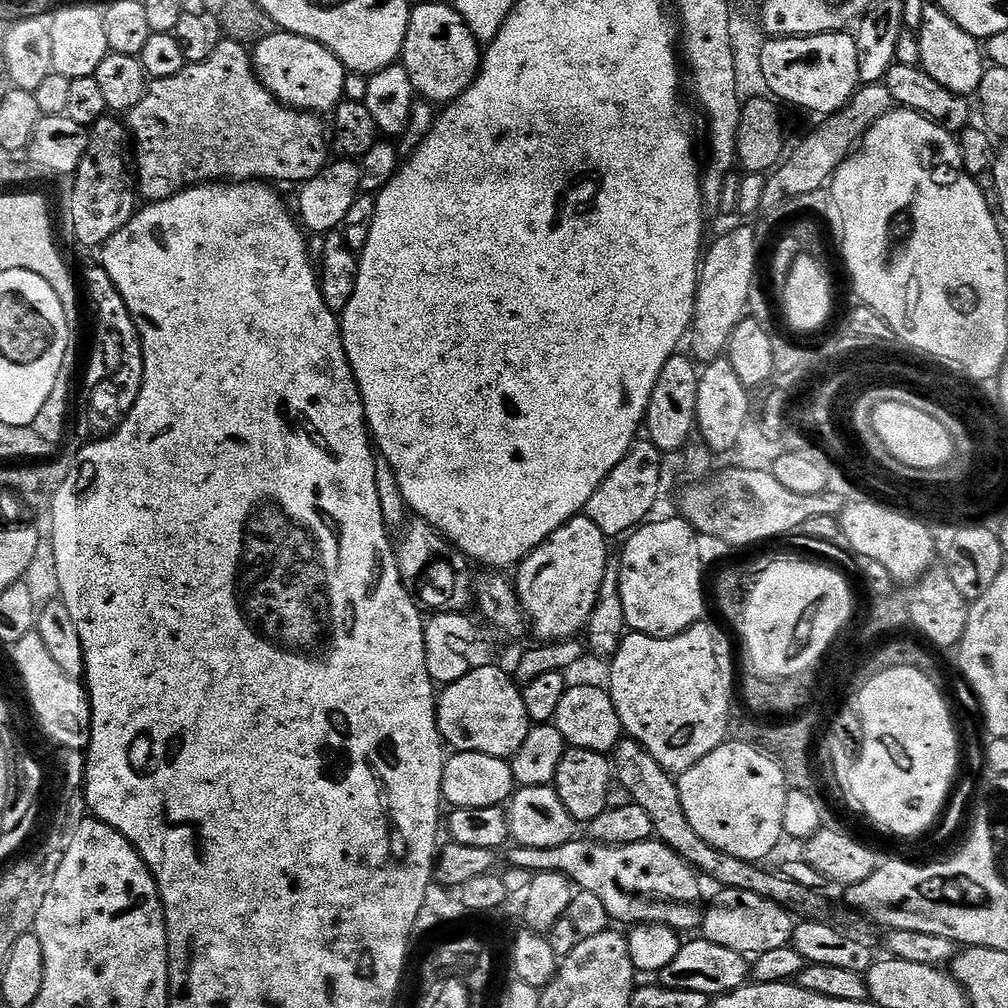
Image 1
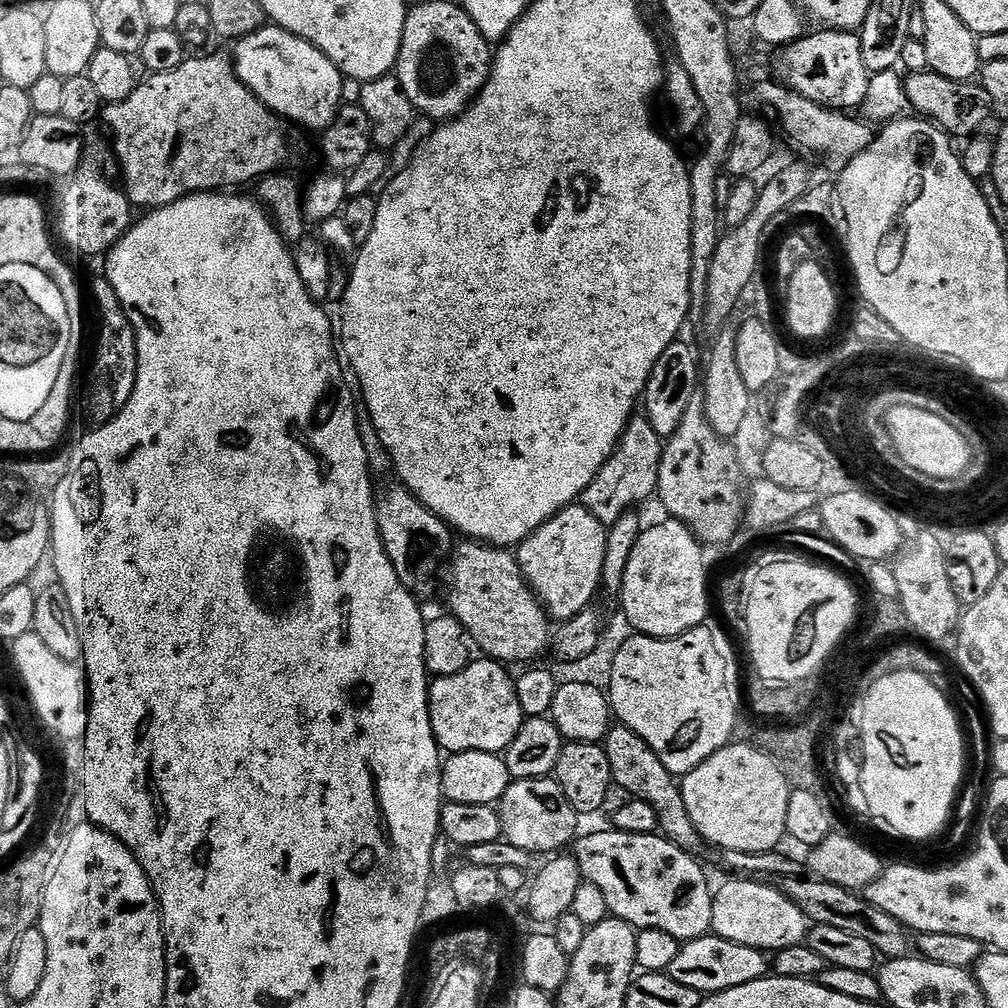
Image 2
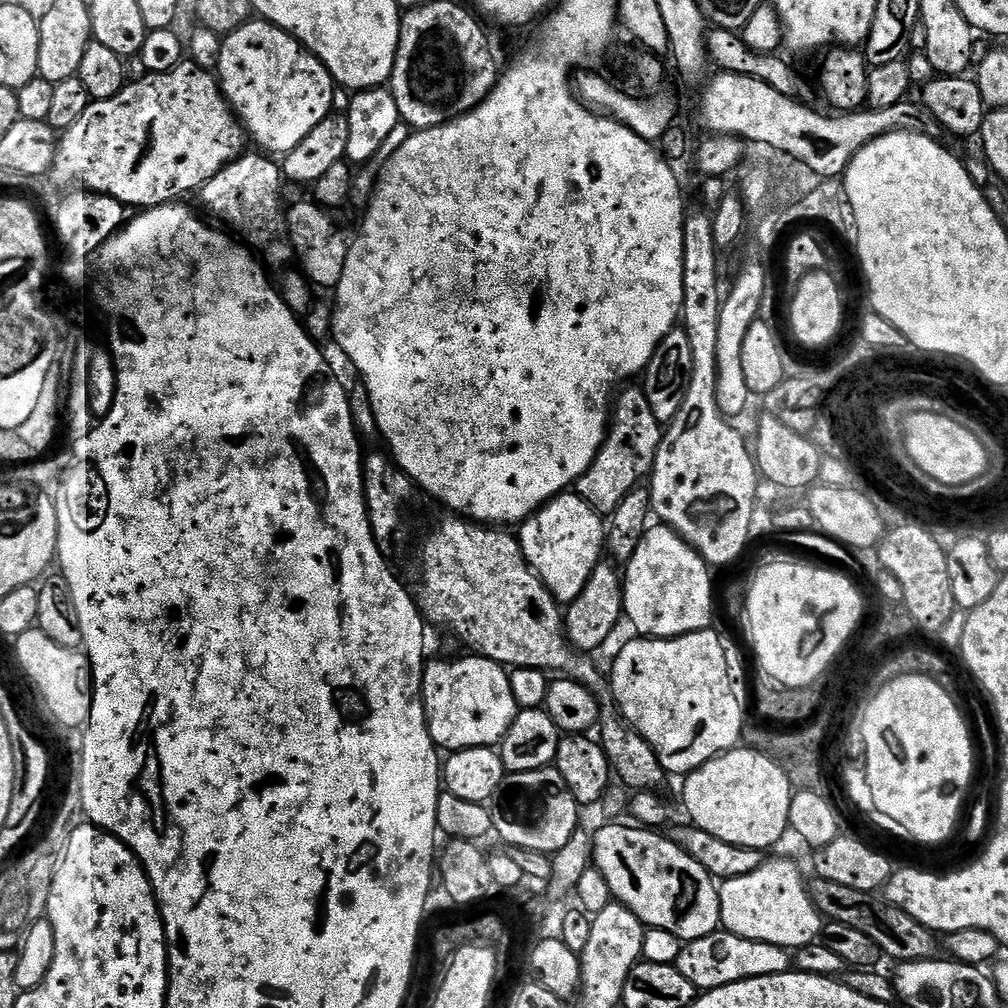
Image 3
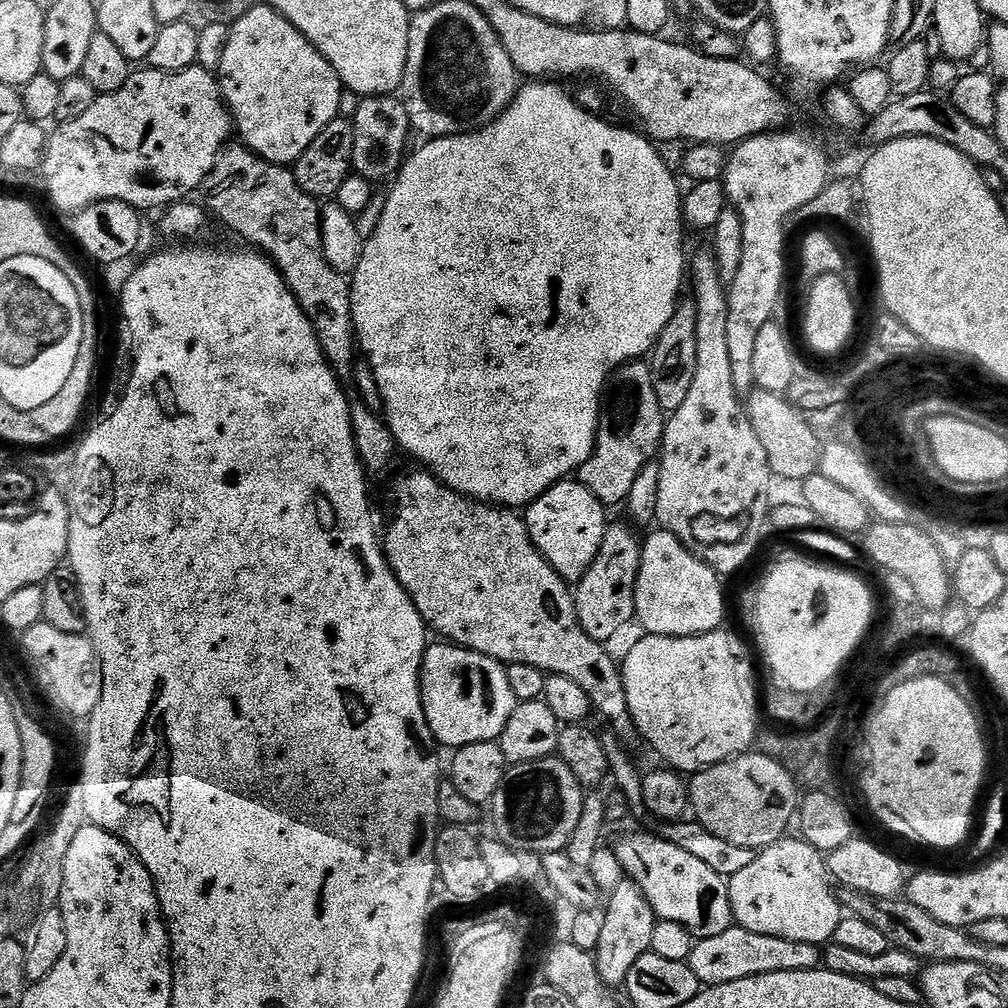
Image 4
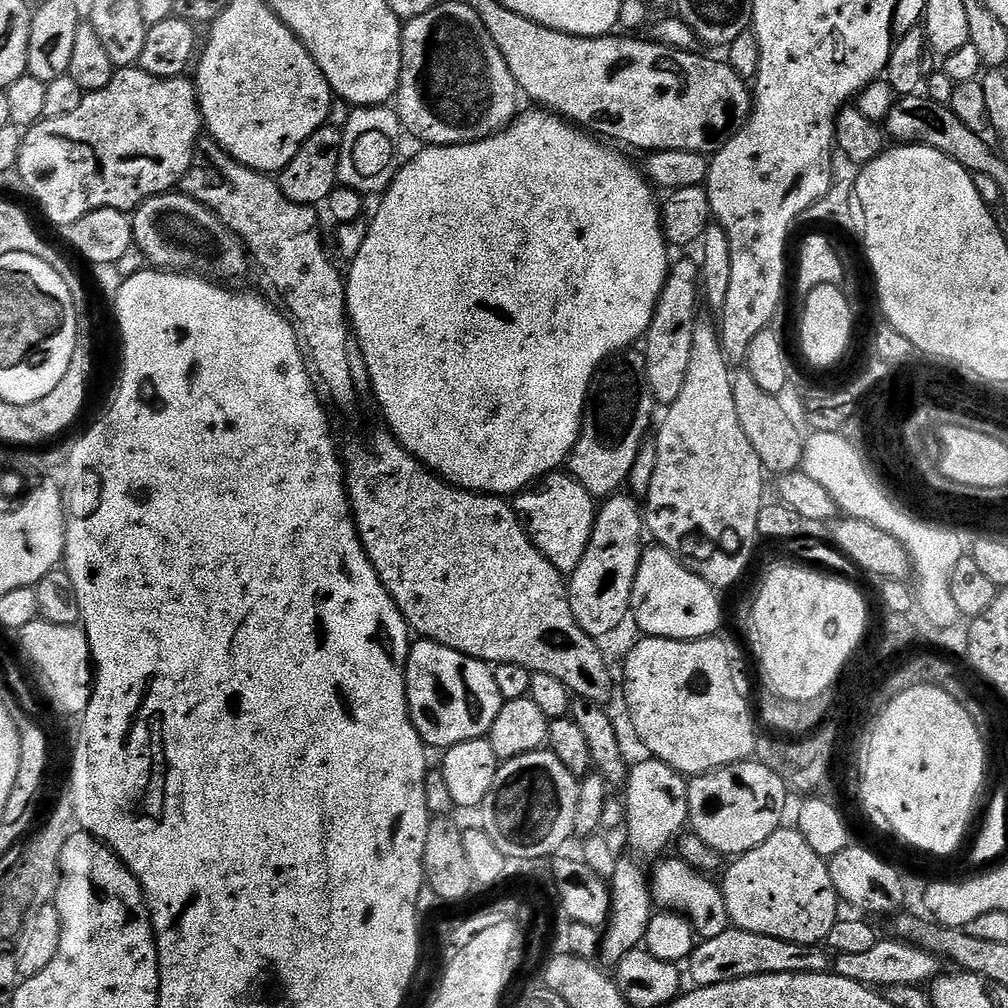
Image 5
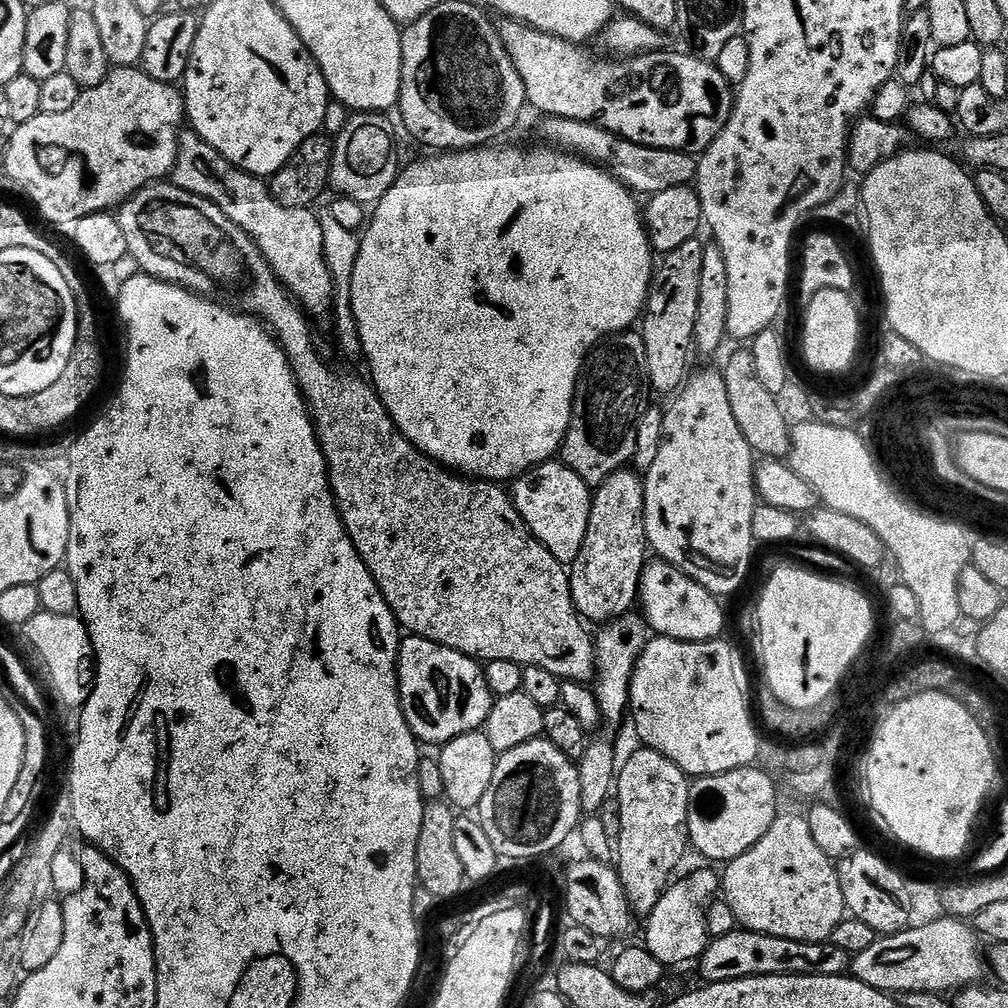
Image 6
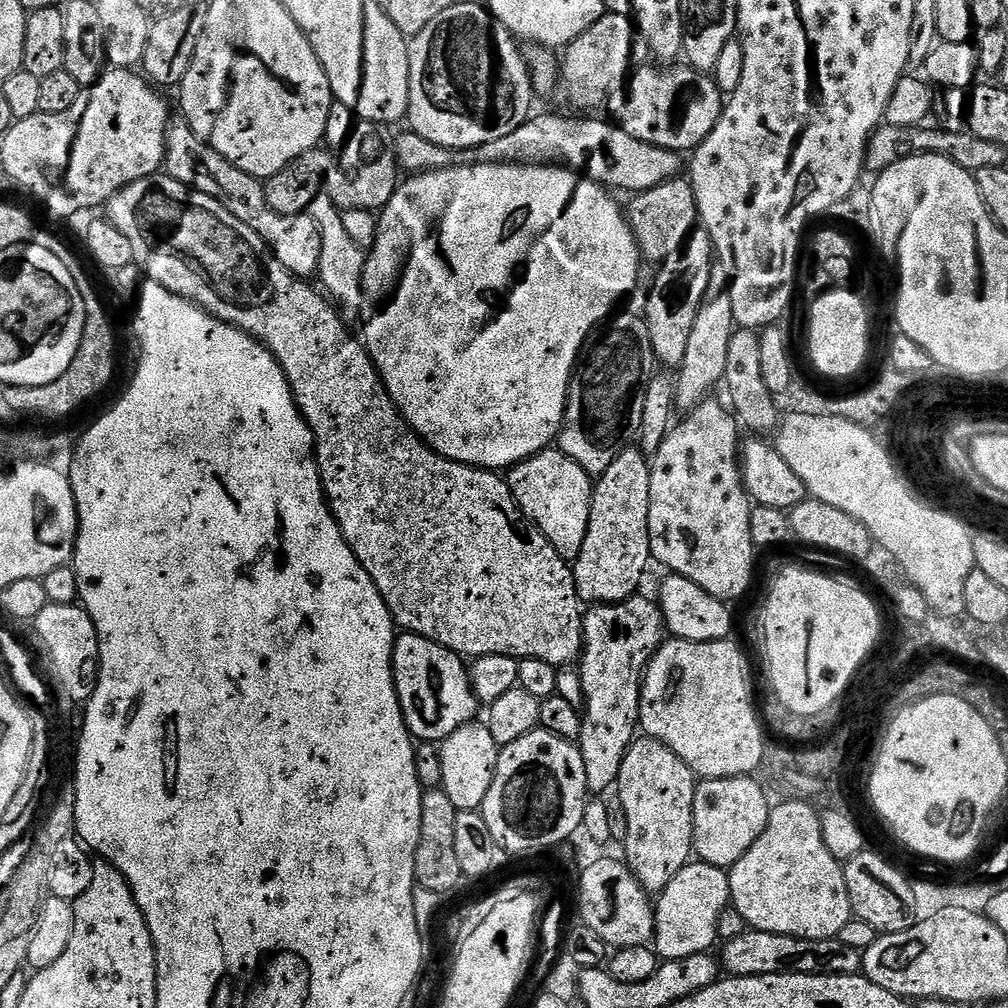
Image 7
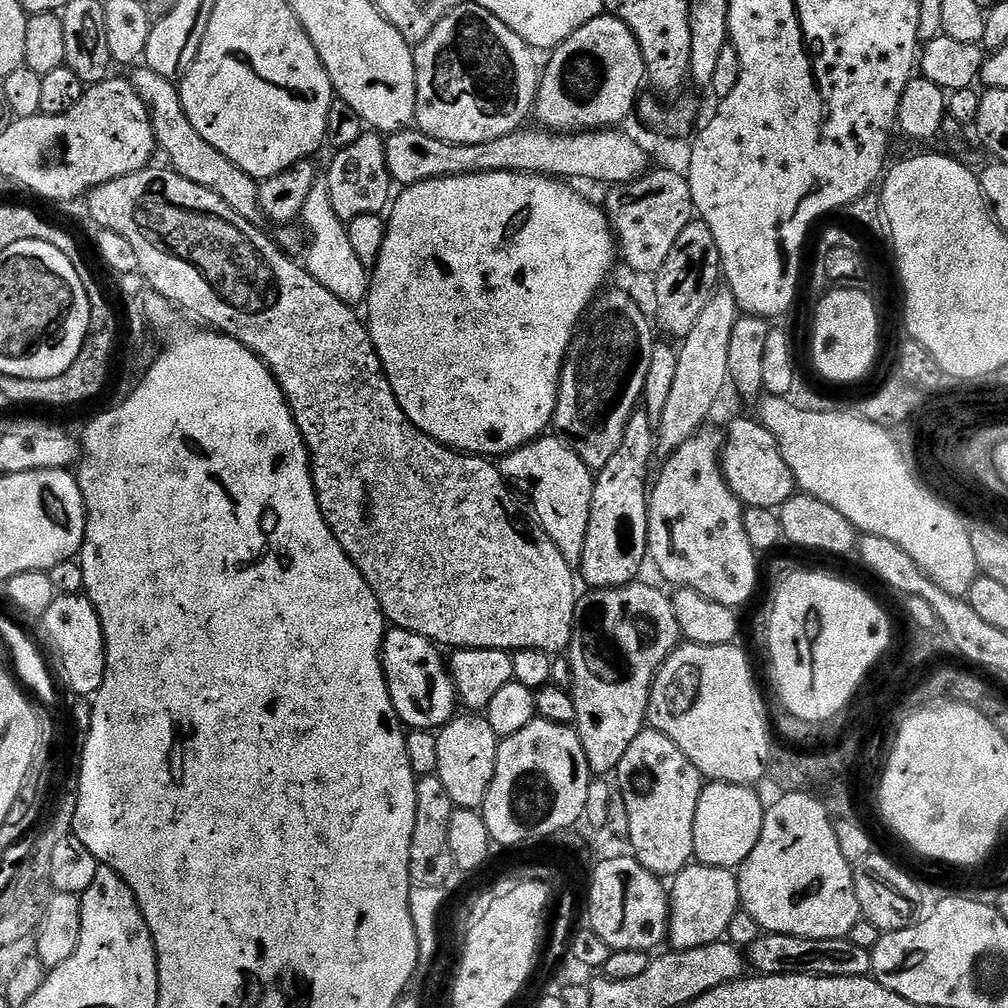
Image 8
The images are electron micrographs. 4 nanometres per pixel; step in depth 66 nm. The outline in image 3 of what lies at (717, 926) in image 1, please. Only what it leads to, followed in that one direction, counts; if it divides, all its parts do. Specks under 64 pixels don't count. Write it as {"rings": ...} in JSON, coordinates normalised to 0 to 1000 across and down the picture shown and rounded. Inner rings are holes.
{"rings":[[[759,852],[746,866],[724,870],[713,878],[714,921],[732,931],[760,935],[779,942],[811,936],[815,910],[800,880],[800,870],[786,853]]]}

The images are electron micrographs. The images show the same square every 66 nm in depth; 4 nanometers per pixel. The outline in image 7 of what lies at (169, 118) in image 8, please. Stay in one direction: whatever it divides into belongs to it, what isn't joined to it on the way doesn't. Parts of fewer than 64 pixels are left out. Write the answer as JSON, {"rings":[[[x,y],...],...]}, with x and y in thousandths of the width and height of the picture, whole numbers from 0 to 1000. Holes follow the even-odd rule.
{"rings":[[[182,117],[172,118],[168,122],[165,133],[165,149],[163,150],[162,170],[169,177],[181,181],[187,187],[220,200],[236,220],[244,220],[256,236],[265,240],[266,247],[274,251],[276,260],[284,264],[293,274],[310,276],[317,269],[317,249],[319,248],[319,236],[315,232],[315,224],[312,216],[305,210],[296,212],[276,212],[268,208],[264,200],[262,183],[253,179],[248,173],[236,169],[232,161],[220,157],[216,149],[207,145],[206,140],[196,137],[192,129]]]}

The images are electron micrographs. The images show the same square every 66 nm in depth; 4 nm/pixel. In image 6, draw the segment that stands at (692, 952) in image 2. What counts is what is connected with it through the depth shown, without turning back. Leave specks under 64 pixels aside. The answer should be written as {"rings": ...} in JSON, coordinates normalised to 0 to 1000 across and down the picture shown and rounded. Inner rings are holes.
{"rings":[[[731,923],[709,930],[694,949],[692,959],[695,973],[703,976],[735,972],[741,968],[836,968],[843,960],[843,945],[824,935],[801,937],[755,925]]]}

